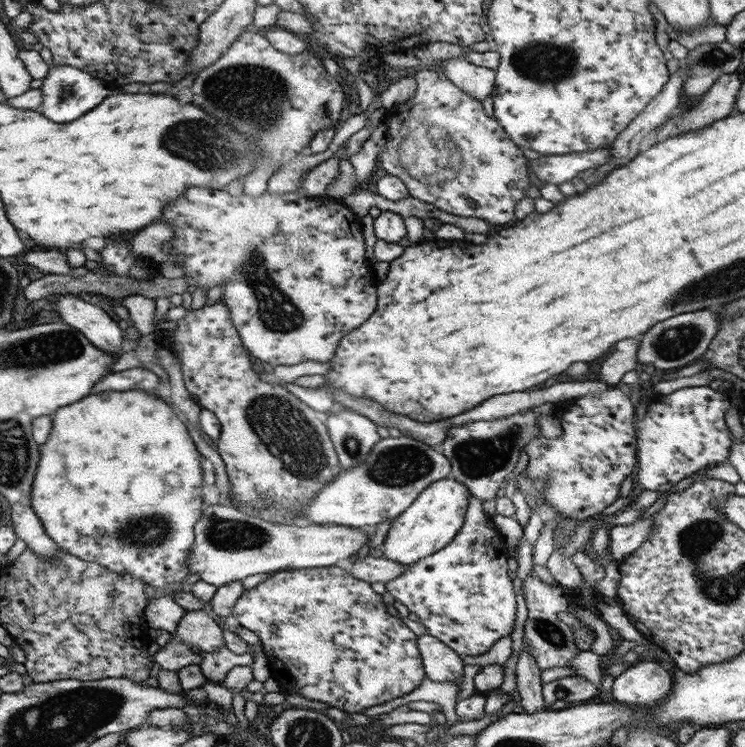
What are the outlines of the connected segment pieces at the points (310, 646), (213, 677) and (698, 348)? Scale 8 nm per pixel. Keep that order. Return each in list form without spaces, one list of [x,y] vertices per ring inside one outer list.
[[[335,566],[277,571],[255,588],[244,590],[240,598],[236,600],[231,616],[238,619],[240,626],[258,634],[260,645],[269,660],[271,676],[276,679],[283,692],[290,692],[290,694],[294,692],[302,698],[310,699],[312,702],[319,700],[330,707],[340,708],[346,713],[362,713],[365,708],[384,704],[384,702],[412,692],[422,683],[425,677],[416,634],[406,626],[406,620],[400,620],[387,612],[387,606],[382,600],[382,595],[376,593],[370,585],[371,583],[354,578],[350,572]]]
[[[228,647],[218,648],[218,652],[205,653],[203,655],[201,671],[212,682],[222,682],[226,674],[234,666],[250,666],[255,660],[251,650],[244,654],[234,654]]]
[[[714,308],[685,312],[664,319],[640,336],[637,361],[644,365],[652,364],[658,370],[685,367],[701,358],[706,352],[710,341],[716,336],[718,327],[720,327],[720,322],[718,322],[718,314],[714,312]]]

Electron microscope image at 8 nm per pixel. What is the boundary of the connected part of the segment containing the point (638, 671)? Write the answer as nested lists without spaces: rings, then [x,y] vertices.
[[[641,661],[614,678],[611,693],[618,702],[650,706],[670,693],[672,683],[669,667],[660,662]]]

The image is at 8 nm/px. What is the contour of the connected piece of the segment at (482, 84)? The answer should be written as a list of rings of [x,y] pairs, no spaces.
[[[462,56],[444,60],[442,71],[458,88],[478,99],[478,102],[491,97],[495,91],[495,69],[476,67]]]

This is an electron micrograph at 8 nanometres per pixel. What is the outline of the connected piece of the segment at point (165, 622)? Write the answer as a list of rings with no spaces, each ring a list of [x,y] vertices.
[[[163,596],[149,602],[144,618],[150,629],[161,629],[174,633],[185,614],[186,610],[175,604],[170,597]]]

